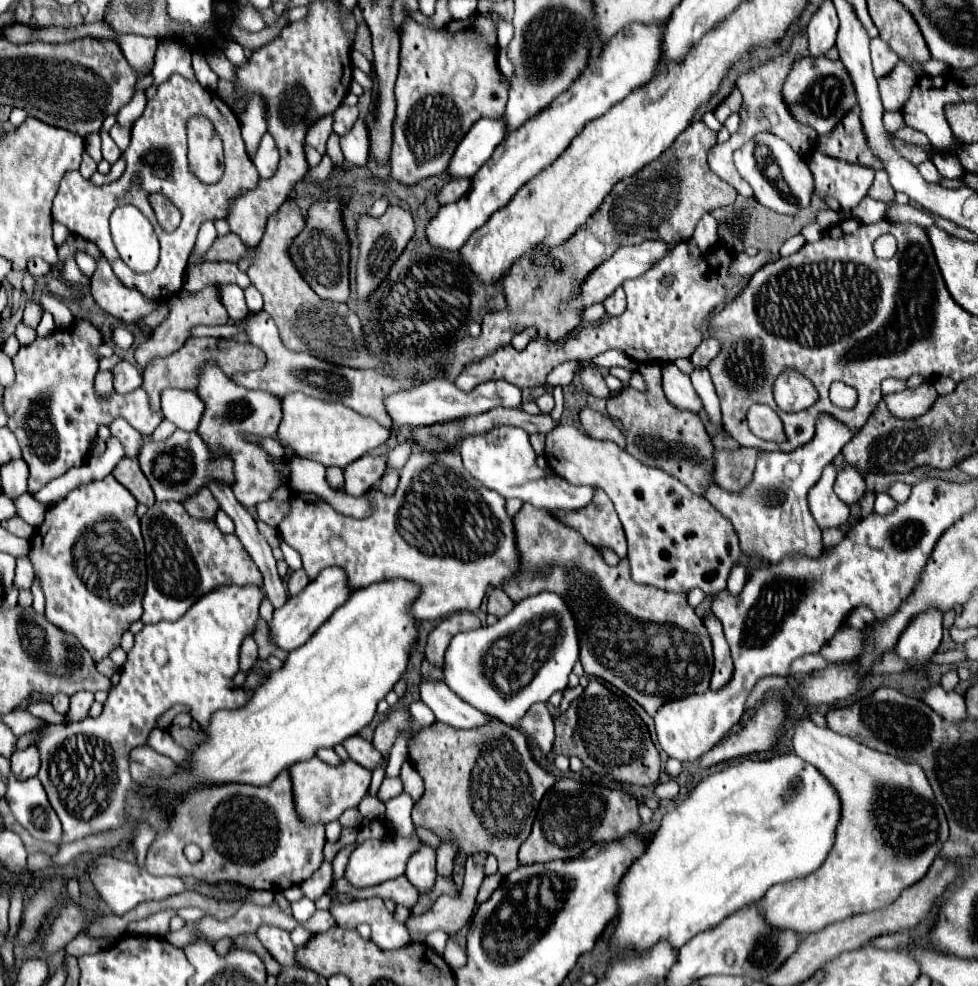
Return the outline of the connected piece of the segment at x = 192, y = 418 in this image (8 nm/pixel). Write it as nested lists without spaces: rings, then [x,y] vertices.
[[[166,388],[160,396],[162,414],[182,430],[196,430],[204,412],[202,400],[192,390]]]

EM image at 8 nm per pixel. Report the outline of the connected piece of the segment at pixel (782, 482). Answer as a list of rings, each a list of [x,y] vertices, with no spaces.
[[[820,414],[816,420],[816,436],[806,446],[792,452],[758,454],[756,478],[742,494],[730,494],[720,490],[718,484],[712,484],[704,496],[732,520],[740,538],[740,546],[742,542],[750,542],[750,548],[760,552],[770,564],[778,564],[792,554],[820,558],[824,552],[822,530],[816,526],[808,510],[806,494],[818,482],[824,466],[828,466],[834,456],[840,454],[840,450],[856,436],[856,432],[858,430],[848,430],[844,422],[836,422],[830,414]]]

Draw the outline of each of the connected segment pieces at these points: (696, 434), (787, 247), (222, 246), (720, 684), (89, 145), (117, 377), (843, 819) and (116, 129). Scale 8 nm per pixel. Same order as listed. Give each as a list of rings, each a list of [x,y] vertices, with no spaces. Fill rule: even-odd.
[[[640,362],[640,374],[644,376],[646,390],[634,390],[624,386],[616,396],[608,398],[606,410],[612,420],[616,420],[626,438],[626,452],[632,454],[636,460],[644,462],[646,466],[660,468],[670,476],[686,482],[690,490],[702,492],[708,488],[708,482],[714,482],[714,444],[708,436],[702,420],[686,410],[676,410],[662,392],[662,374],[660,364],[656,362]]]
[[[796,234],[796,236],[788,238],[788,240],[782,244],[782,248],[780,248],[780,256],[790,256],[790,254],[798,252],[802,246],[804,246],[804,238],[802,238],[800,234]]]
[[[236,234],[218,236],[206,254],[206,262],[229,261],[235,263],[251,250],[253,249],[246,247]]]
[[[706,616],[704,624],[710,632],[712,644],[714,644],[714,674],[712,674],[712,682],[710,682],[710,690],[722,690],[730,680],[732,680],[732,656],[730,656],[730,646],[724,638],[722,632],[722,624],[716,616]]]
[[[88,134],[88,136],[86,136],[86,150],[88,150],[88,154],[90,154],[96,162],[102,160],[102,154],[100,154],[100,136],[98,136],[98,134]]]
[[[130,362],[116,364],[112,368],[112,374],[114,374],[114,386],[116,386],[118,394],[126,394],[126,392],[130,392],[142,384],[140,370]]]
[[[802,720],[796,724],[792,744],[794,752],[802,760],[808,760],[808,764],[816,766],[836,790],[840,798],[840,822],[836,828],[834,846],[824,864],[802,880],[772,886],[758,902],[758,912],[768,926],[778,930],[794,930],[798,936],[806,936],[848,916],[872,912],[892,904],[904,888],[916,884],[928,872],[942,844],[948,840],[948,824],[944,810],[936,804],[928,778],[920,766],[872,750],[848,736],[832,732],[830,728],[820,728],[812,720]]]
[[[114,124],[112,130],[110,130],[110,136],[116,140],[116,144],[120,146],[120,150],[124,150],[130,142],[130,130],[128,128],[122,128],[120,124]]]

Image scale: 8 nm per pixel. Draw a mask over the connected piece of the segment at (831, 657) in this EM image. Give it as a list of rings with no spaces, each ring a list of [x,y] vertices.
[[[842,626],[830,642],[826,642],[820,648],[820,656],[828,658],[828,662],[836,660],[854,660],[862,652],[862,636],[860,630],[854,630],[850,626]]]

